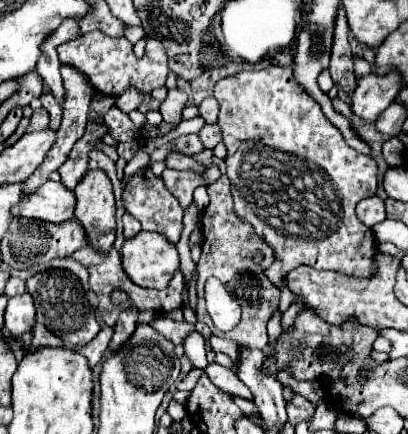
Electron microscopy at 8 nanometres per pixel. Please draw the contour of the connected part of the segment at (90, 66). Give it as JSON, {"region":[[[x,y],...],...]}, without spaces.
{"region":[[[101,31],[85,33],[73,41],[67,41],[63,45],[59,45],[57,53],[59,53],[59,59],[63,65],[69,65],[69,67],[75,67],[77,71],[81,71],[97,93],[109,95],[109,97],[119,97],[127,89],[137,89],[143,95],[149,95],[153,89],[163,87],[165,79],[169,75],[165,49],[163,49],[161,41],[155,41],[155,39],[147,39],[143,59],[137,59],[133,55],[133,45],[125,37],[107,37]]]}

